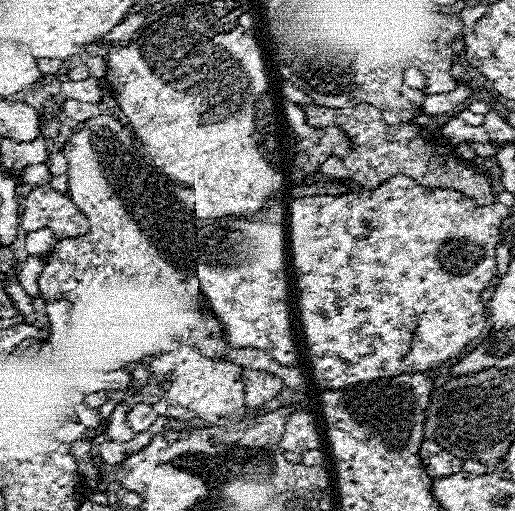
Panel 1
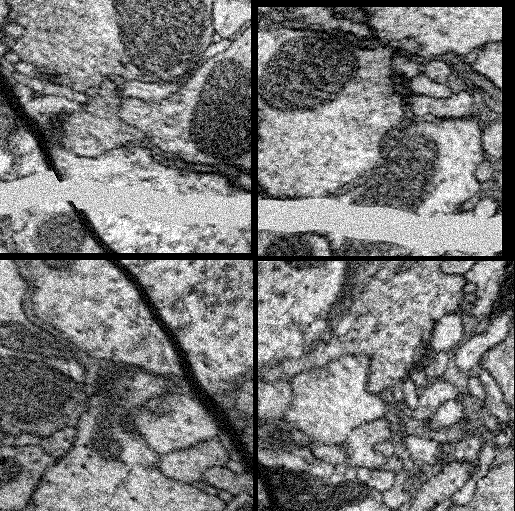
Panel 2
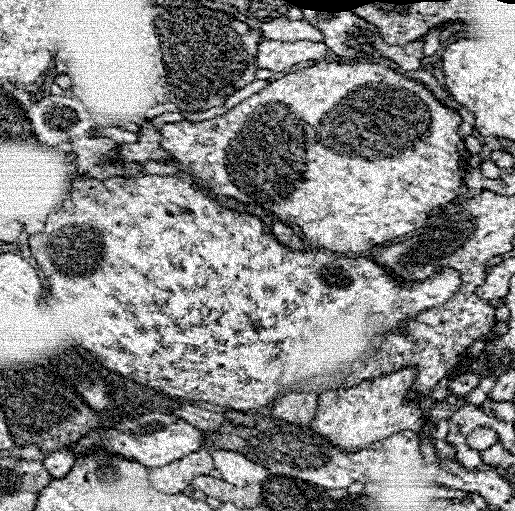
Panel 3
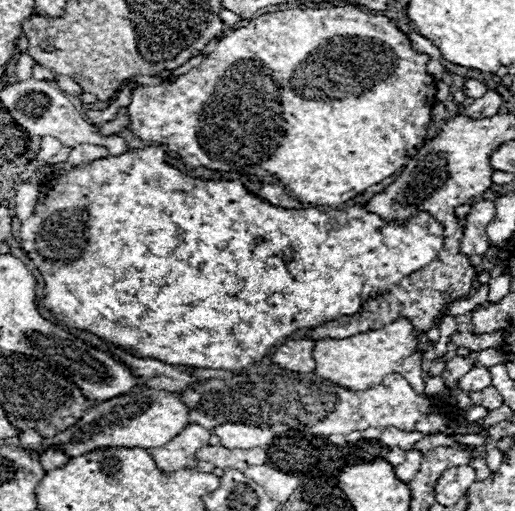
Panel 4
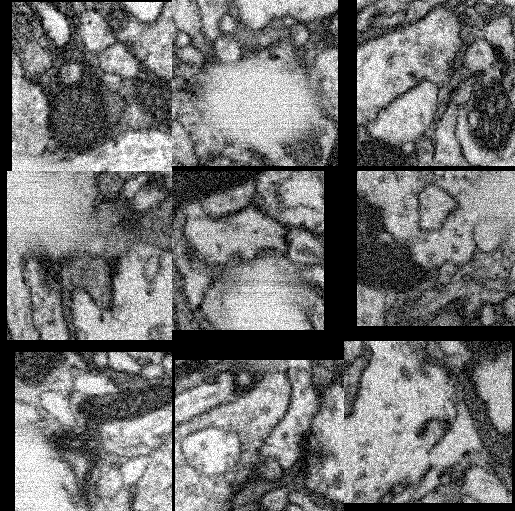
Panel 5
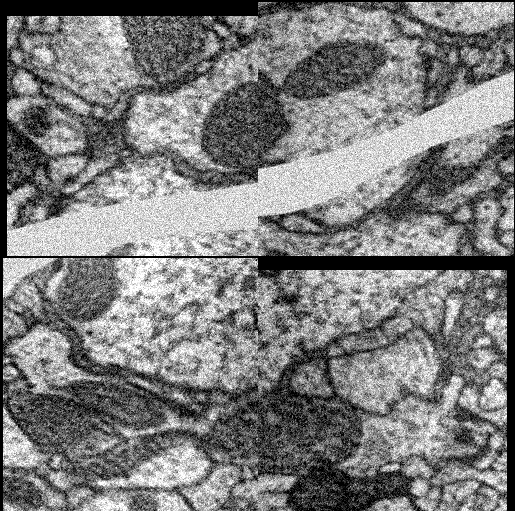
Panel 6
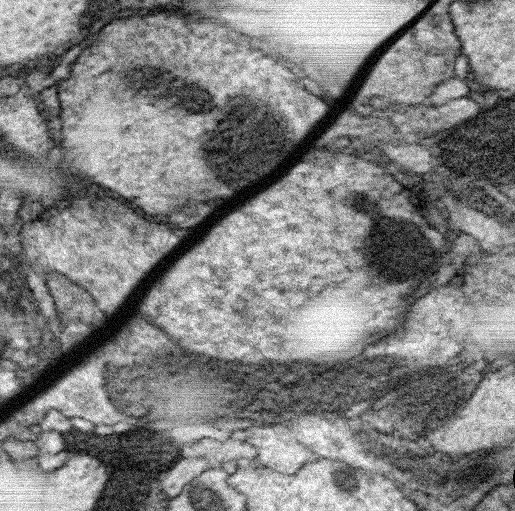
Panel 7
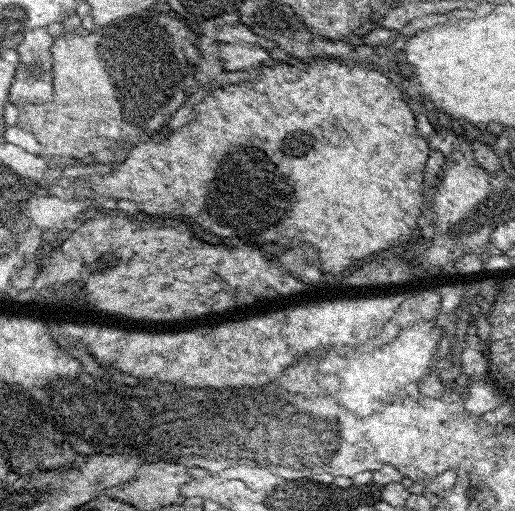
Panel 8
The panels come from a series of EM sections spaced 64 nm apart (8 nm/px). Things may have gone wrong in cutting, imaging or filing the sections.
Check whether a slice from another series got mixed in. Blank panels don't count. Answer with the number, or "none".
5

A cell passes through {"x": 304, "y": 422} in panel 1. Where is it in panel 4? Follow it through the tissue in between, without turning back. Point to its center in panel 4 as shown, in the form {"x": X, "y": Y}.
{"x": 234, "y": 436}

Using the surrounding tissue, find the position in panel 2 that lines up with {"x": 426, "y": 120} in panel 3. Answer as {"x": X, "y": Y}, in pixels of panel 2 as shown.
{"x": 351, "y": 60}

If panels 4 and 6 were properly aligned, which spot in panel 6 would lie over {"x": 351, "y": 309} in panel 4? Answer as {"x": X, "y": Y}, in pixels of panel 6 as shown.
{"x": 358, "y": 328}

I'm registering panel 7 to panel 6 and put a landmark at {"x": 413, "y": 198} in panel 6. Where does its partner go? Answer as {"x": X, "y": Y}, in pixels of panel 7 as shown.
{"x": 80, "y": 189}

